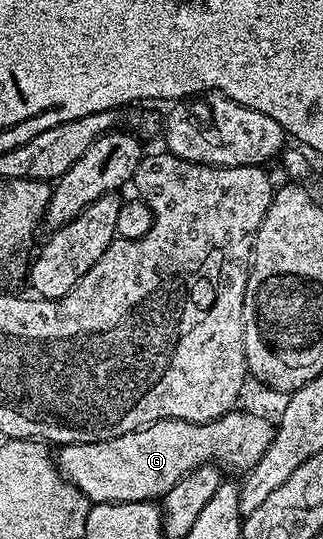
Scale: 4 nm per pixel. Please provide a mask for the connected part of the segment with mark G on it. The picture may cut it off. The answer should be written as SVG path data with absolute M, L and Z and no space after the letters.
M242 409L230 411L212 423L159 419L148 427L100 443L68 443L57 451L57 466L82 495L96 503L146 503L163 496L193 469L203 463L232 467L246 473L261 461L273 438L272 420Z

